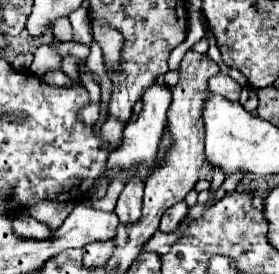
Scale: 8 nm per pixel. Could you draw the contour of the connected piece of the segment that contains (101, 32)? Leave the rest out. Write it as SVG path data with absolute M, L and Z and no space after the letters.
M92 16L92 32L94 32L94 40L102 48L106 66L110 70L120 70L118 62L122 60L122 34L118 30L106 26L104 22L100 22L94 16Z

